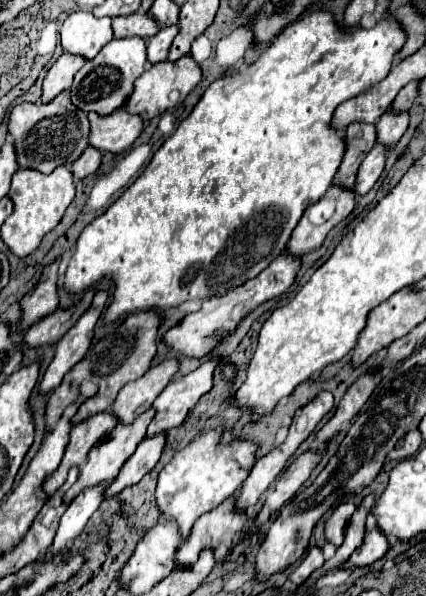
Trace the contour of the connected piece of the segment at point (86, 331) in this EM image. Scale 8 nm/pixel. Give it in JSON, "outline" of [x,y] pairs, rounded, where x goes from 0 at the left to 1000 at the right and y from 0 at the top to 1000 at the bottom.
{"outline":[[[230,490],[216,503],[216,513],[192,527],[192,534],[178,540],[178,547],[169,554],[160,554],[150,560],[150,567],[131,577],[131,594],[99,631],[89,661],[99,661],[99,664],[122,661],[131,654],[131,648],[141,648],[146,634],[169,621],[169,614],[197,601],[197,594],[216,574],[221,547],[249,513],[249,503],[254,503],[249,490]]]}

